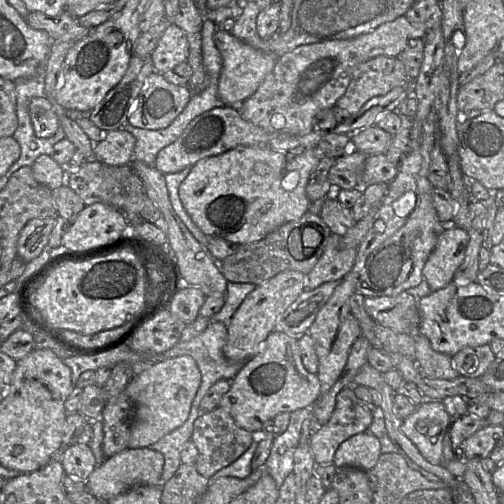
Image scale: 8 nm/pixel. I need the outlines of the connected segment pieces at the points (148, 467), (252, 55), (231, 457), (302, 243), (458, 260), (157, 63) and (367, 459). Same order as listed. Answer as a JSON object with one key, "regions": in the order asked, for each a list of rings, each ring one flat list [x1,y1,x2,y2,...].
{"regions":[[[127,448,97,465,85,481,86,490,100,501,108,502,135,485,159,485,164,456,151,448]],[[220,29,215,32,214,41,221,53,223,62,219,78,218,96,225,106,231,106,239,110,240,105,256,92,260,84,272,72,279,57,274,53,253,48,230,32]],[[218,406,214,410,202,413,195,420,191,440,198,450,195,467,206,478,236,461,252,444,252,434,237,426,229,412]],[[308,211,298,220,283,224,258,242,237,246,232,255,217,262,225,279,232,283,251,283,257,286,289,270,308,275,323,255,331,235,330,228,320,216]],[[446,225,422,270,423,278,432,292,453,281,464,261,468,242,469,235,465,230,455,225]],[[170,23,151,53,155,71,165,73,187,62,188,56,189,43,186,33,176,24]],[[366,431,341,443,332,464,336,468,354,467,369,471,376,465,381,454,379,440]]]}

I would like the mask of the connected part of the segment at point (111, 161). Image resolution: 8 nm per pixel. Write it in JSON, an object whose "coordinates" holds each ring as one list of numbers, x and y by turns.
{"coordinates":[[123,129,105,131,104,138,94,143,97,161,108,166,125,166,133,163,135,137]]}

